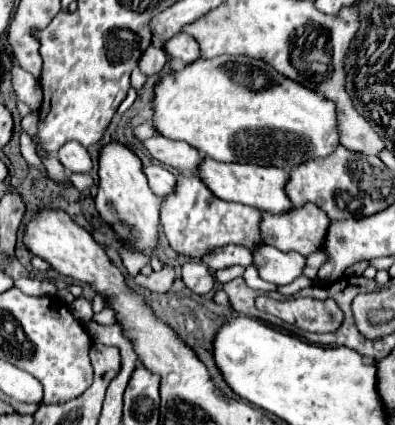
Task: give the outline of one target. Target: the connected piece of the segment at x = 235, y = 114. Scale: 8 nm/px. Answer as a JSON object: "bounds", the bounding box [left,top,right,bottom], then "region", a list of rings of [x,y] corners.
{"bounds":[152,55,338,169],"region":[[[220,55],[214,59],[192,61],[182,71],[172,71],[170,75],[164,75],[154,85],[152,111],[152,121],[158,135],[174,141],[186,141],[202,155],[218,161],[290,169],[310,157],[326,157],[338,145],[336,107],[332,101],[326,101],[316,91],[310,91],[286,79],[284,75],[276,73],[268,63],[242,55]]]}

